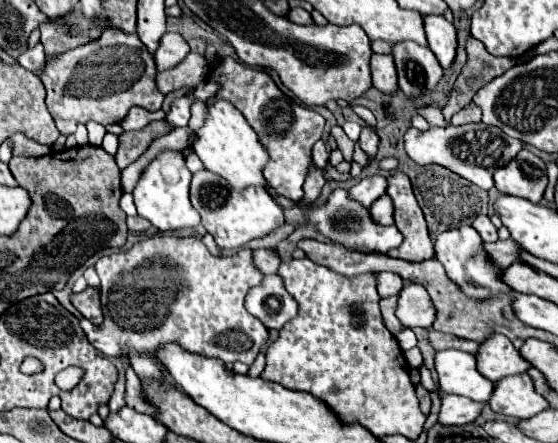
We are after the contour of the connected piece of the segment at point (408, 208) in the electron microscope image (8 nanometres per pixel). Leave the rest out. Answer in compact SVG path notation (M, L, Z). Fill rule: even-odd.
M397 172L389 176L387 194L395 206L395 226L403 230L403 244L387 252L393 258L401 258L407 262L423 262L433 258L433 242L427 234L427 224L423 212L413 196L409 176Z

